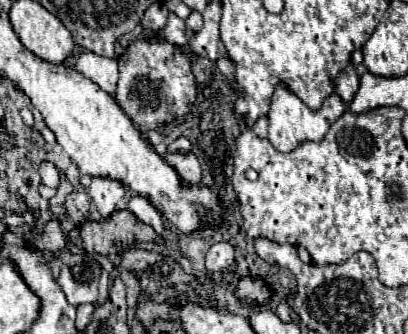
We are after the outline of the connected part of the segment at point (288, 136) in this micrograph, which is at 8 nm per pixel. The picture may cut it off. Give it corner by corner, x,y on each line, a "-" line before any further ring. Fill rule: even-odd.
281,81
271,97
271,107
269,107
269,115
267,115
269,117
269,141
275,145
275,149
279,149
283,153
293,151
303,141
321,141
321,137
327,133
329,125
333,121
337,121
337,117
341,117
343,111
345,111
345,103
337,93
331,93
323,101
321,109
313,111
287,87
287,83

